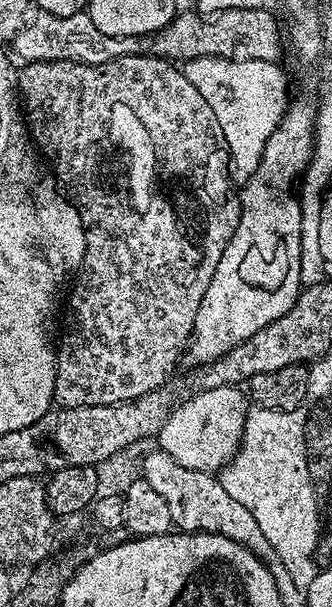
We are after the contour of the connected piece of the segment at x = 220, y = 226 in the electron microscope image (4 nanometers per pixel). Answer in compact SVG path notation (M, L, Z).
M129 56L101 65L82 65L73 61L34 61L25 64L23 68L18 73L18 93L22 98L30 136L68 200L78 211L86 239L84 263L80 266L78 280L67 294L68 322L65 325L63 322L58 337L54 401L65 409L133 401L161 388L167 382L164 380L175 371L176 360L182 357L188 342L192 340L194 319L198 319L202 295L206 295L206 287L210 287L210 279L214 279L214 270L218 268L218 259L222 259L222 251L226 251L226 243L230 243L234 227L238 227L240 199L230 172L228 144L222 135L222 127L218 127L218 119L214 119L214 107L202 99L198 87L190 83L179 64L165 61L163 57Z

